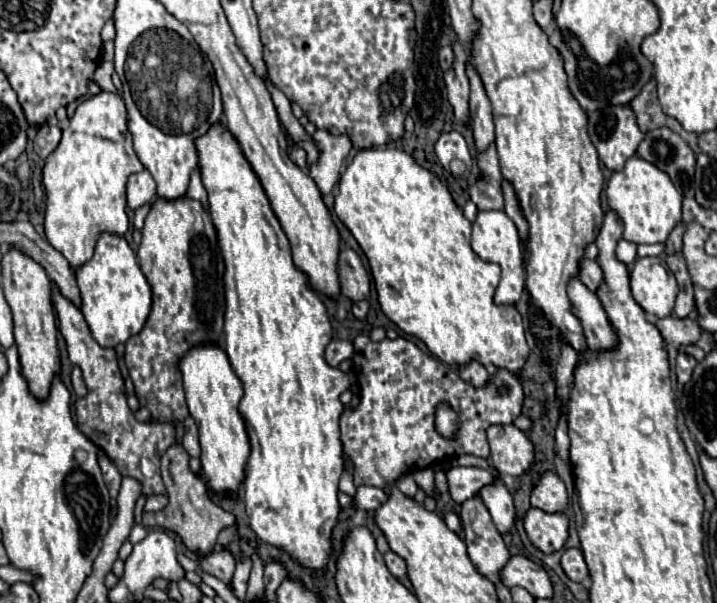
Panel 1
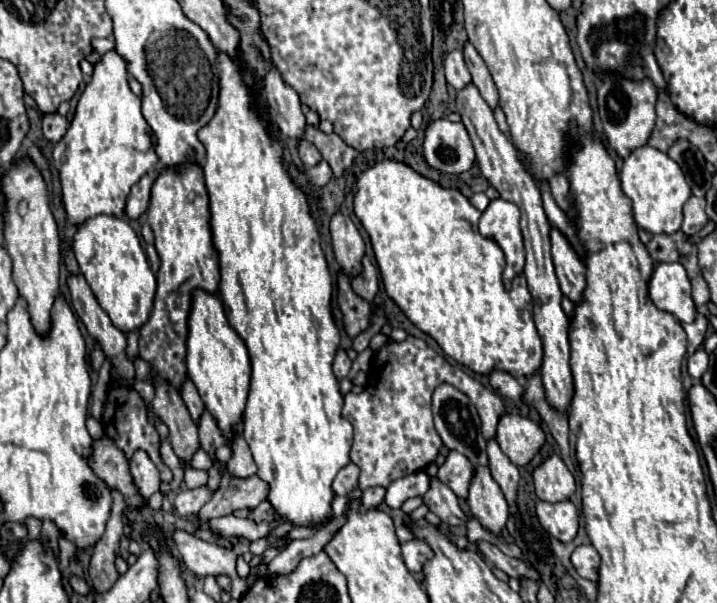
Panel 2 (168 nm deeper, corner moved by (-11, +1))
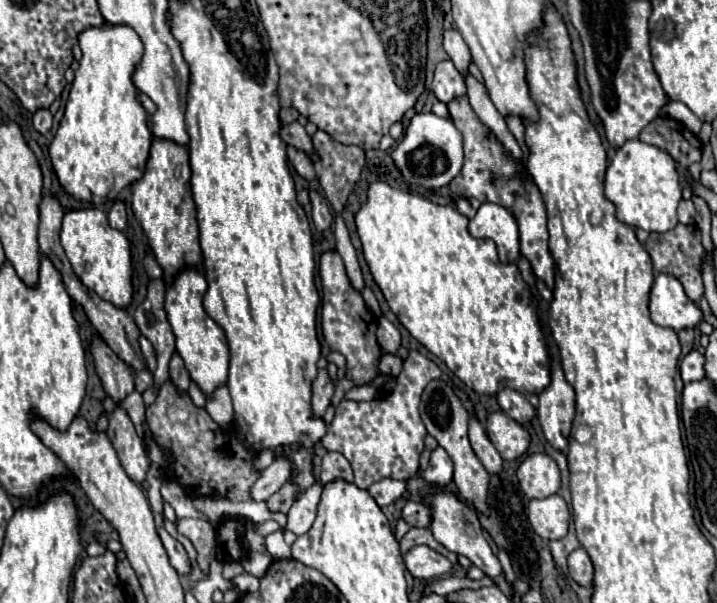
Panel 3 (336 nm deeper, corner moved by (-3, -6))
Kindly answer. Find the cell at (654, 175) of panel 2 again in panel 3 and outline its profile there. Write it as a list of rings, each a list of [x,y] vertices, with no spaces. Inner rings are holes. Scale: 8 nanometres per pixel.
[[[628,140],[616,150],[606,170],[606,198],[616,204],[616,216],[634,228],[646,232],[668,232],[678,224],[676,208],[682,200],[682,188],[674,168],[674,160],[640,140]]]

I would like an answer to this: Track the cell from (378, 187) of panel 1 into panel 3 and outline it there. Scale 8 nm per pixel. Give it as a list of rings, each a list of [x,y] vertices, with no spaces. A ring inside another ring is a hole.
[[[374,182],[368,188],[368,196],[366,202],[360,206],[360,210],[356,212],[356,228],[358,228],[358,236],[362,240],[364,246],[364,260],[372,272],[374,282],[378,284],[378,288],[382,290],[390,310],[398,316],[400,324],[420,342],[424,344],[434,356],[438,356],[440,360],[444,360],[444,364],[474,392],[478,394],[496,394],[498,390],[502,390],[504,386],[518,390],[518,392],[540,392],[540,388],[544,388],[544,384],[548,384],[548,352],[544,352],[544,336],[540,336],[540,320],[536,320],[536,300],[532,300],[532,292],[528,290],[528,286],[522,286],[522,276],[516,268],[516,264],[502,264],[498,260],[496,254],[496,244],[492,240],[478,240],[472,238],[468,232],[468,218],[464,214],[460,214],[456,208],[451,205],[434,204],[428,198],[422,198],[418,194],[410,194],[398,188],[392,188],[386,182]]]

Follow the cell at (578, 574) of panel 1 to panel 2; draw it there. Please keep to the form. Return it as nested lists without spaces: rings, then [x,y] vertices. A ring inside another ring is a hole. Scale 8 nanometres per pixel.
[[[580,545],[572,553],[572,565],[576,573],[584,579],[598,581],[598,569],[600,569],[600,555],[592,545]]]

